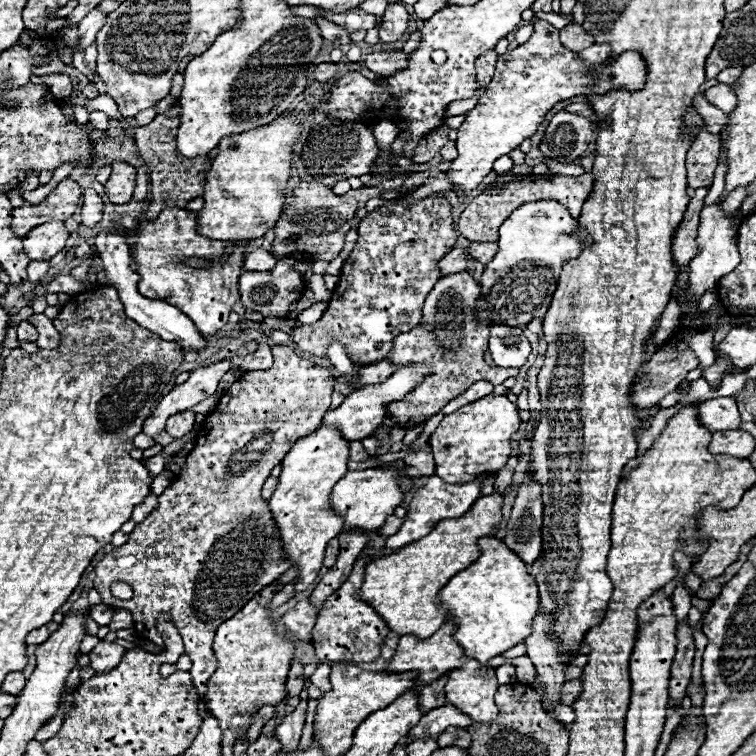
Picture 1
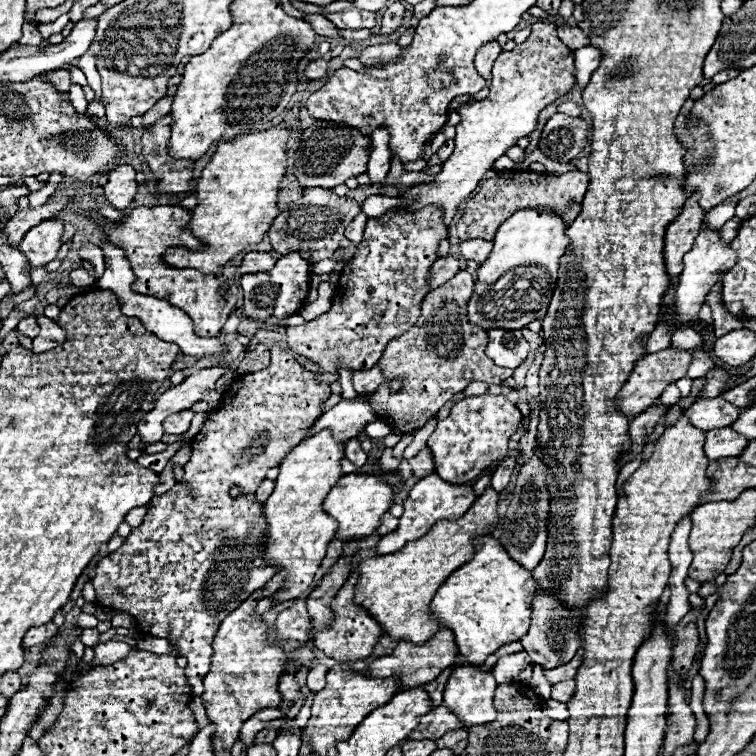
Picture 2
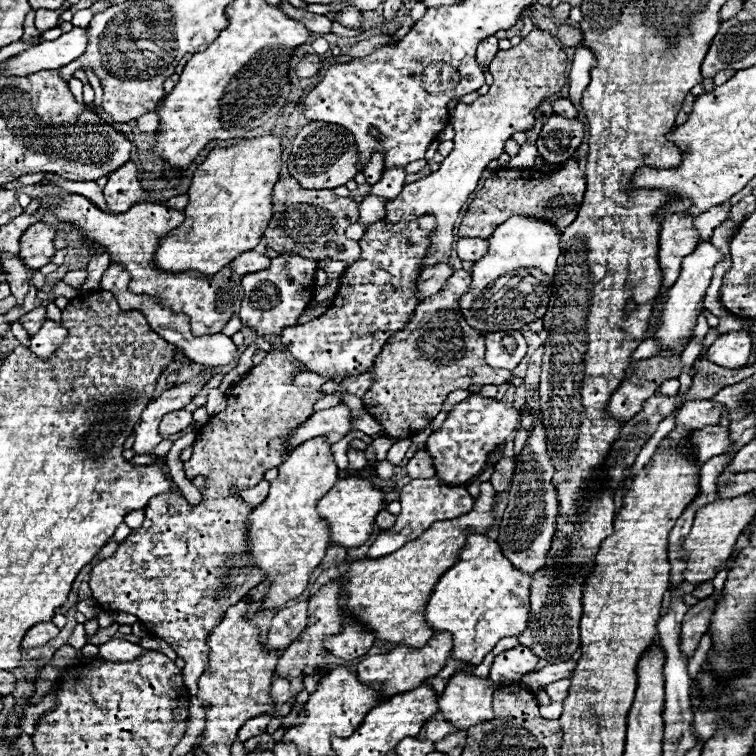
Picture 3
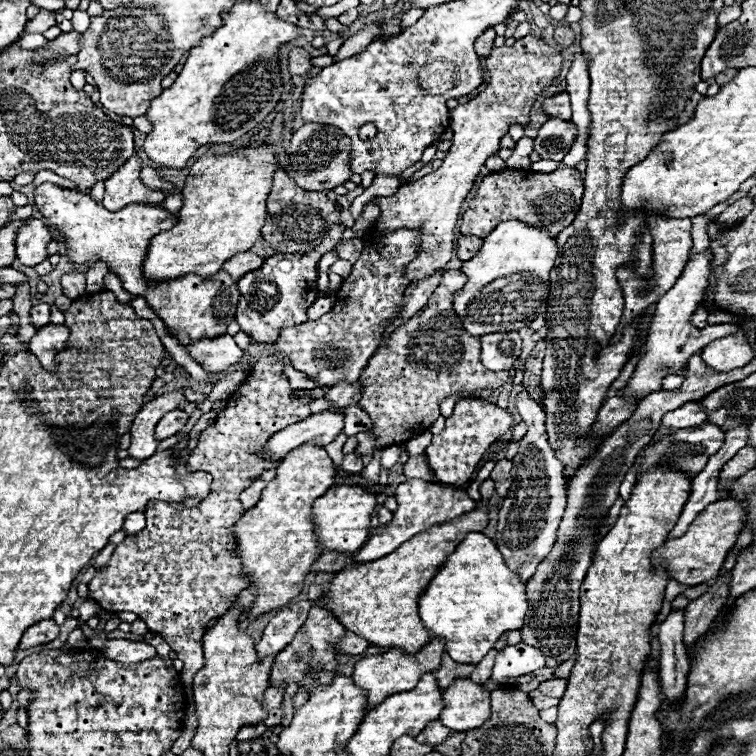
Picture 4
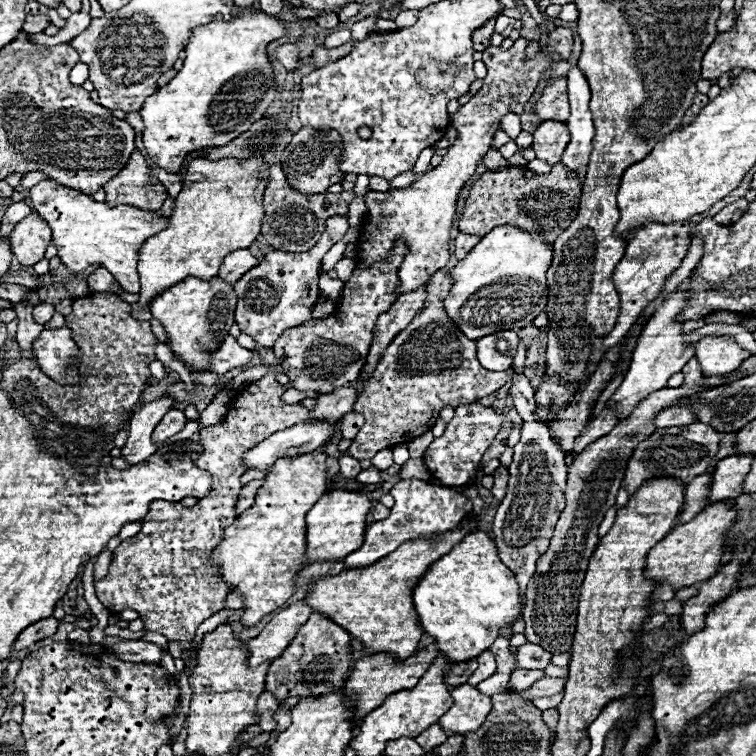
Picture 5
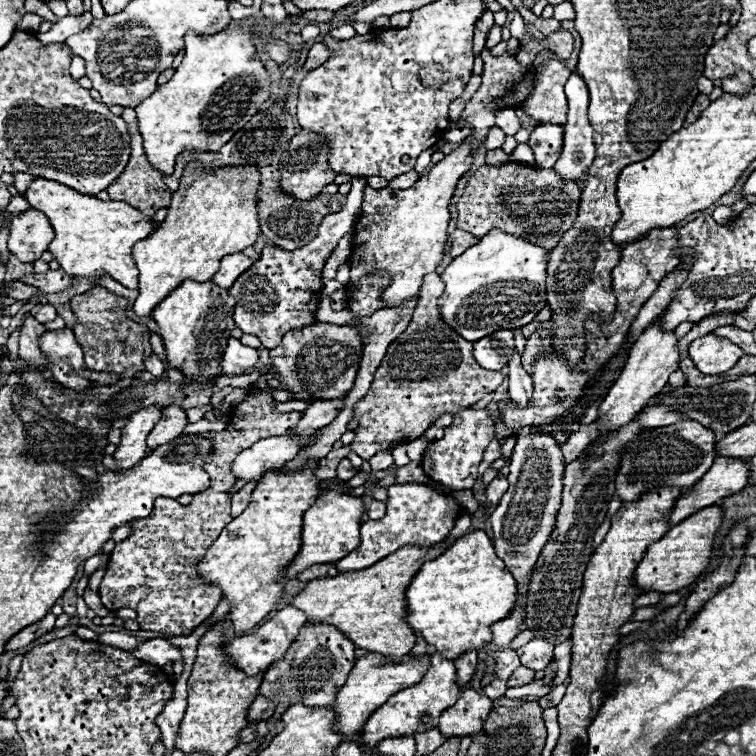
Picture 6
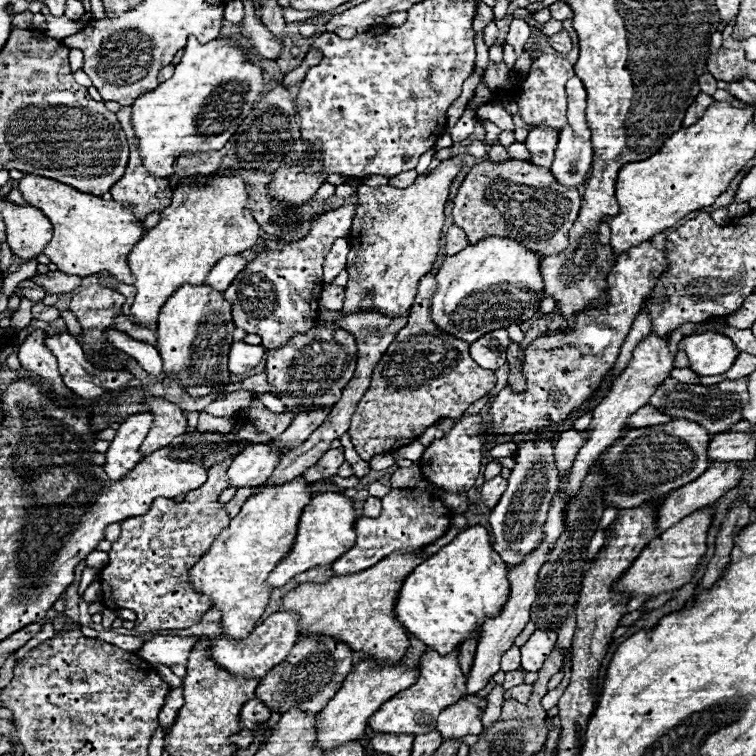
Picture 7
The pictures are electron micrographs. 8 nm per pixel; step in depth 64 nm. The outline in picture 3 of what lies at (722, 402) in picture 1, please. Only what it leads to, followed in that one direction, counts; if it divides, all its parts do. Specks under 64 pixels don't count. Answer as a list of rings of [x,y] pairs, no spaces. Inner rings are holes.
[[[692,400],[678,412],[676,424],[700,430],[704,426],[718,426],[722,416],[726,416],[724,404],[714,404],[714,400]]]

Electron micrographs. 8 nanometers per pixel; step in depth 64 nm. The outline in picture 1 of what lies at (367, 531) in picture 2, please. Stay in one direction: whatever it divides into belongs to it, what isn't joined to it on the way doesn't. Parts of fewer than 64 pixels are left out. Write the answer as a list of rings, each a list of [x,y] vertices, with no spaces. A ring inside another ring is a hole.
[[[368,468],[368,470],[350,470],[336,486],[332,494],[332,508],[346,520],[344,530],[366,530],[372,532],[386,522],[386,516],[394,514],[394,510],[402,504],[404,492],[398,484],[400,472],[390,468]]]

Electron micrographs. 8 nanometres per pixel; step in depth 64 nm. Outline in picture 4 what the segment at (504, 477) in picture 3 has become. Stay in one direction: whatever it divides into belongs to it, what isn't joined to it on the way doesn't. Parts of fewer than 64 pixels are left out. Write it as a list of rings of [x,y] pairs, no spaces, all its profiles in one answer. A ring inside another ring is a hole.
[[[498,460],[496,468],[490,474],[490,478],[496,484],[496,494],[500,494],[500,496],[506,496],[506,492],[510,488],[510,470],[512,470],[510,460]]]

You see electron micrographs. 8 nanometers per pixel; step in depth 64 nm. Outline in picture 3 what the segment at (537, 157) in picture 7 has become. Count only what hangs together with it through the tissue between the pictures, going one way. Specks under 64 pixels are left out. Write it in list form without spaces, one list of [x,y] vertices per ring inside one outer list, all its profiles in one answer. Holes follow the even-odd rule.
[[[552,114],[538,136],[538,152],[544,160],[562,164],[576,154],[584,140],[584,122]]]

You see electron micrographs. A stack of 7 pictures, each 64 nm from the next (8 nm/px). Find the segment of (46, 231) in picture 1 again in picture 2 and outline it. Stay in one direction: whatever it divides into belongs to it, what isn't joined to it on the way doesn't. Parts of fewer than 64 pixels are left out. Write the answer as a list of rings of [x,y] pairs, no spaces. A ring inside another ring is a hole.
[[[46,220],[36,228],[30,228],[30,232],[26,232],[18,248],[24,252],[30,266],[46,266],[50,260],[56,258],[62,246],[62,234],[64,234],[62,222]]]

